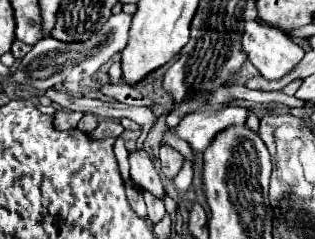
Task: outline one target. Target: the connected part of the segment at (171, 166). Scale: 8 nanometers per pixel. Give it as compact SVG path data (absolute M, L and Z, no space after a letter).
M161 145L161 149L159 149L159 159L161 159L161 169L163 169L163 173L169 173L171 177L175 177L175 175L181 171L181 167L183 167L183 157L181 157L181 153L175 151L175 149L169 147L169 145Z

